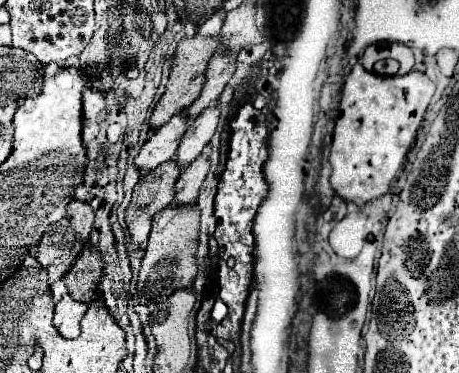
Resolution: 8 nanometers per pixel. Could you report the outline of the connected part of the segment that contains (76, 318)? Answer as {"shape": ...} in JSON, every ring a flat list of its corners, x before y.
{"shape":[[70,294,62,296,62,300,56,304,54,312,54,326,64,338,78,338,80,334,80,320,86,314,88,306,84,302,74,300]]}

